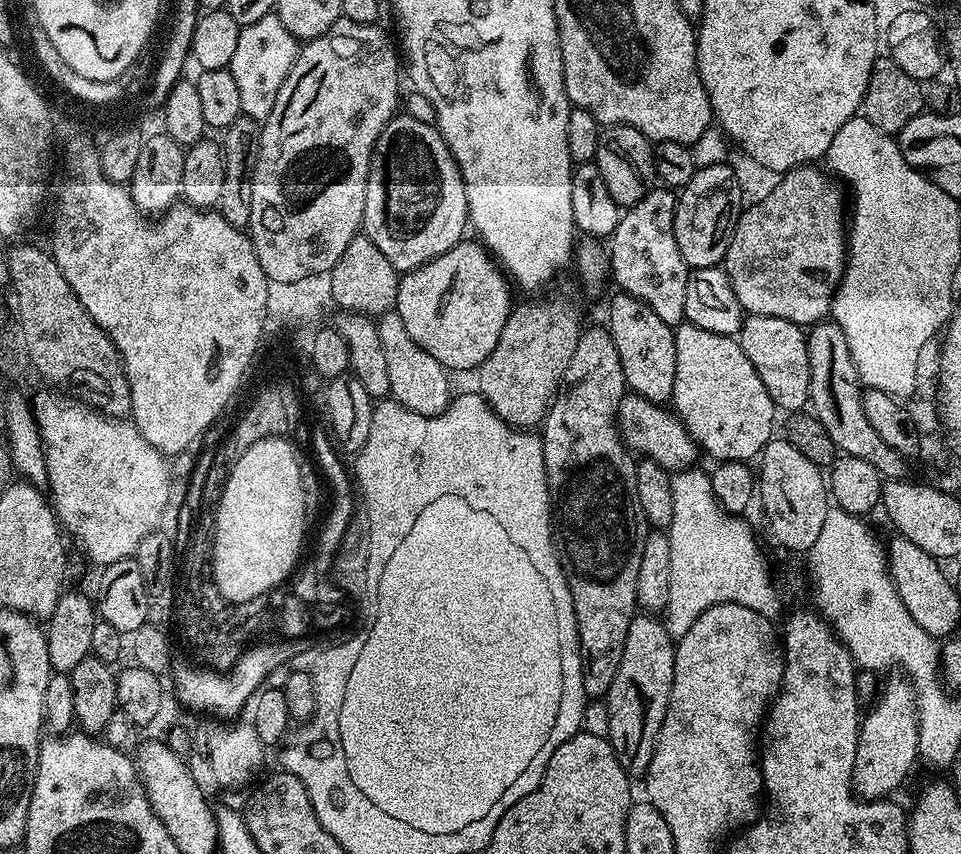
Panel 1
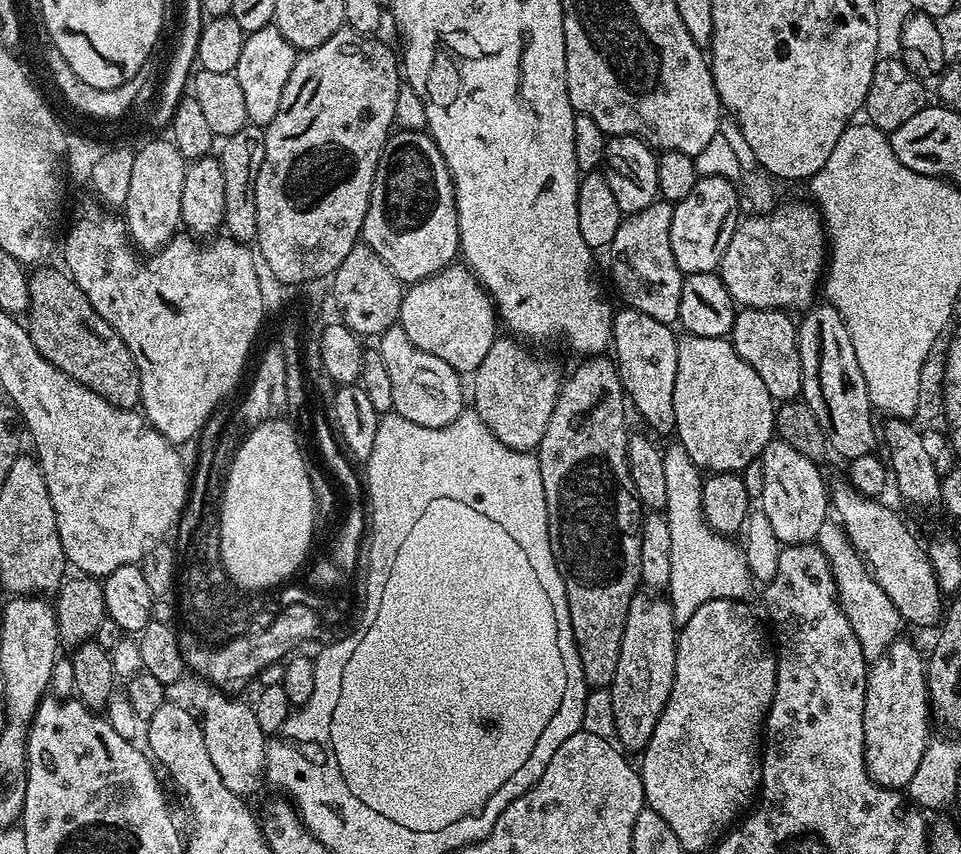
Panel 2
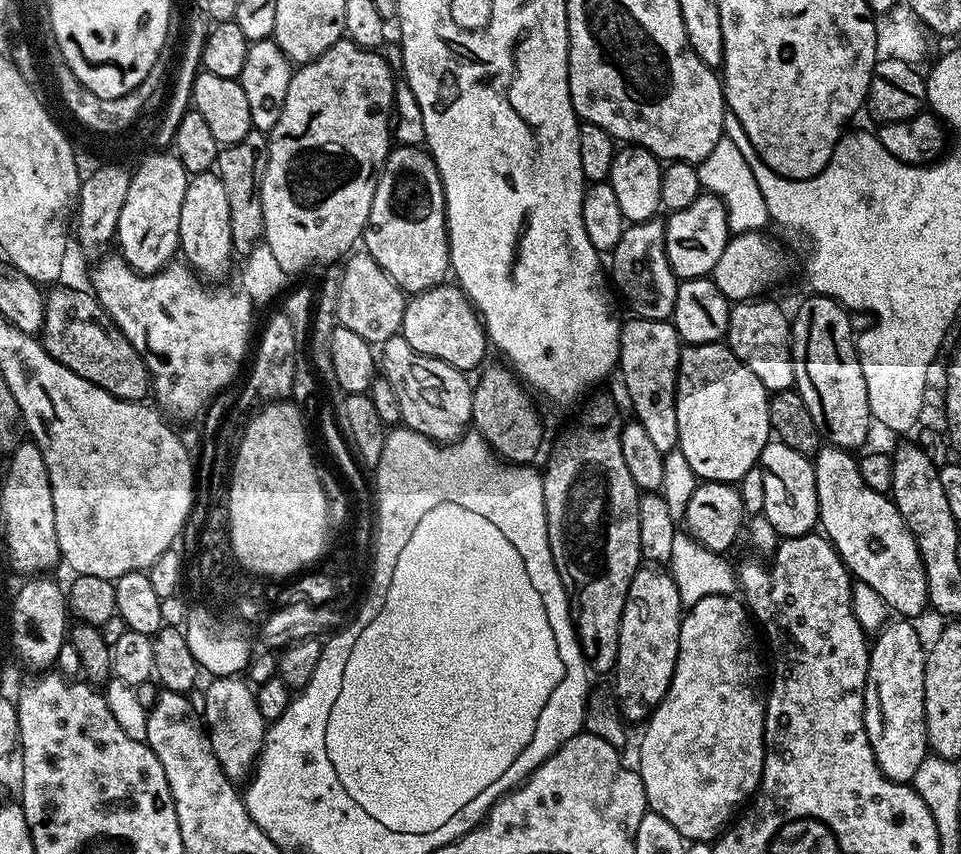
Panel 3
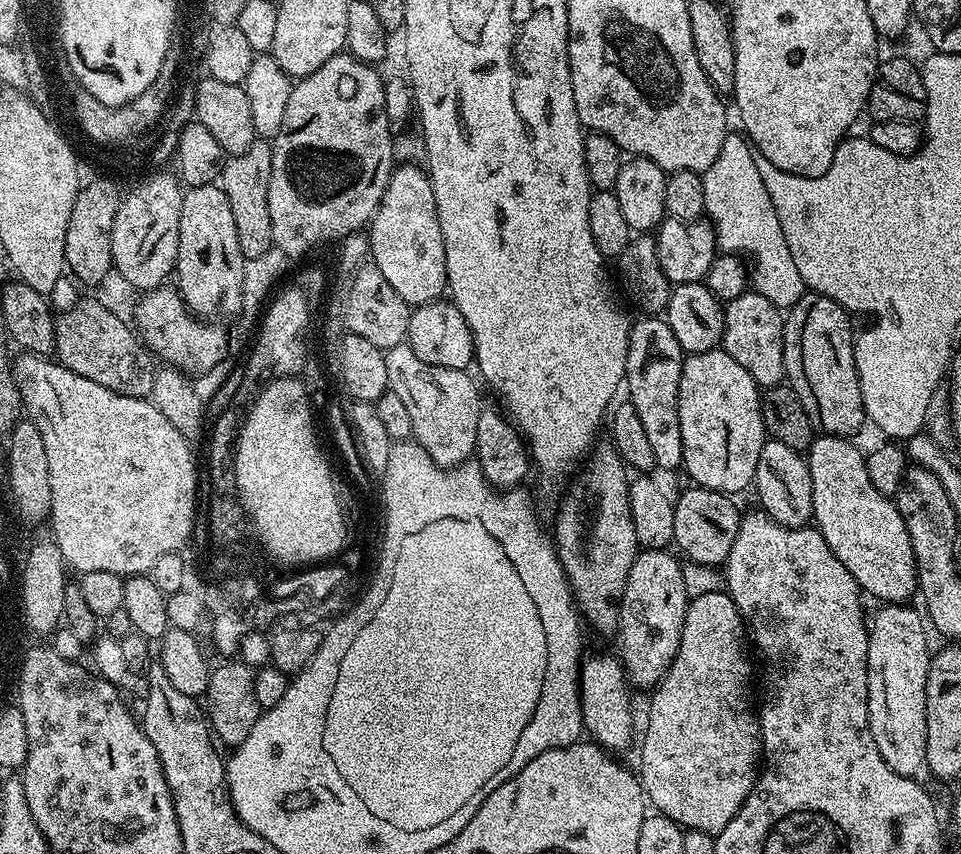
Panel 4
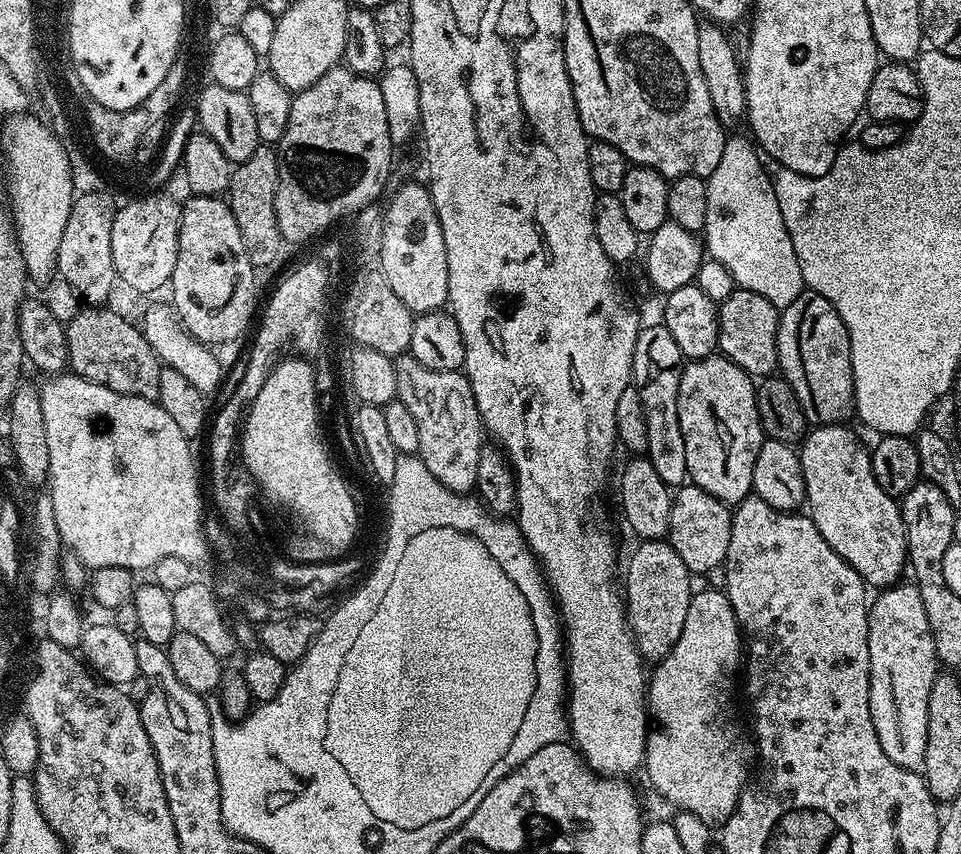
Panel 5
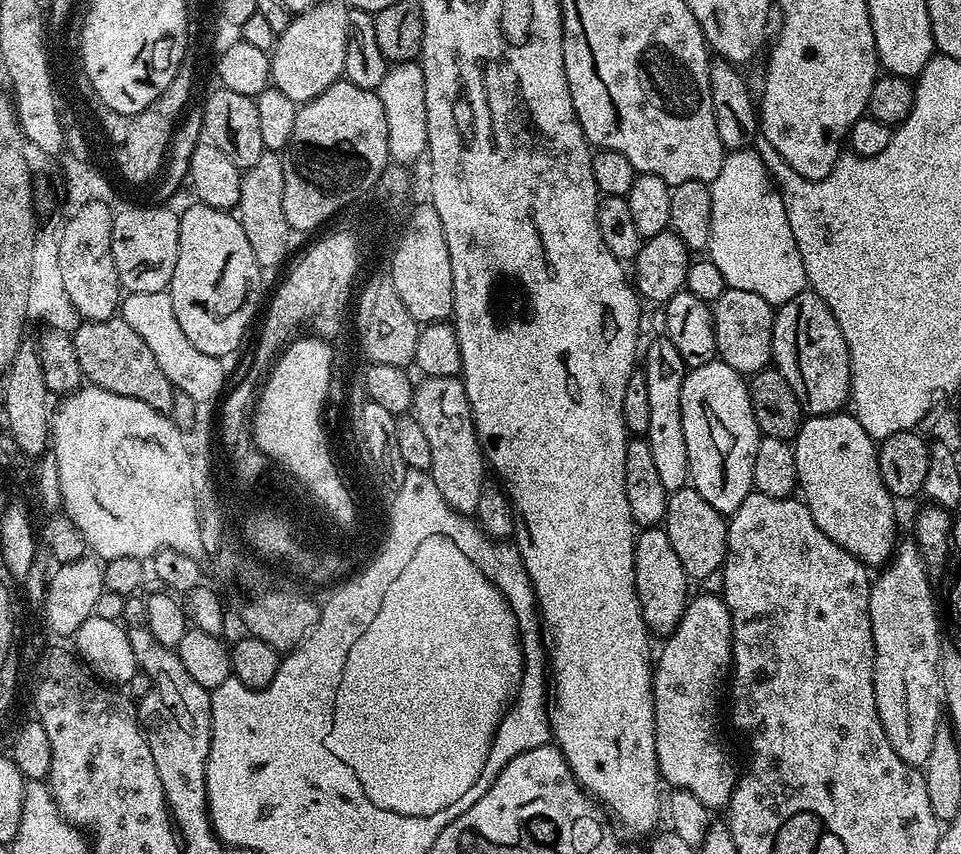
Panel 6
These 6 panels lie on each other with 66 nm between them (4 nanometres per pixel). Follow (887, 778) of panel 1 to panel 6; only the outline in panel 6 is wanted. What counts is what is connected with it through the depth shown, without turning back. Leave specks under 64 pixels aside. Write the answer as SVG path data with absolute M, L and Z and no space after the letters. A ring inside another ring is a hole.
M900 542L897 543L895 555L893 555L887 564L879 569L879 572L880 577L875 577L872 580L870 606L868 607L870 626L872 627L872 641L874 642L874 654L876 655L872 677L874 678L874 698L878 706L878 718L886 730L886 738L890 738L890 746L894 746L894 754L898 754L898 758L902 758L902 762L911 764L913 768L923 769L925 762L930 758L934 734L942 726L942 689L940 686L940 653L942 651L942 643L940 644L940 620L936 617L936 600L932 597L932 584L928 581L930 570L925 566L915 543L908 542L908 544L904 544L904 542Z

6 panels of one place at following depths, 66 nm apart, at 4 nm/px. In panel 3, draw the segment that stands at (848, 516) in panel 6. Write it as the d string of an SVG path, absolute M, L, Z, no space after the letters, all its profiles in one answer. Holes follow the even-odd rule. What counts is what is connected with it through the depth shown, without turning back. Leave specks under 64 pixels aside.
M821 447L814 457L816 466L816 485L818 486L818 510L820 511L819 527L827 536L832 547L840 555L840 561L847 566L849 573L859 583L870 586L886 602L886 606L897 617L917 618L929 607L928 583L922 558L918 554L916 535L909 530L902 514L898 514L896 503L885 493L870 490L862 482L859 459L847 448Z

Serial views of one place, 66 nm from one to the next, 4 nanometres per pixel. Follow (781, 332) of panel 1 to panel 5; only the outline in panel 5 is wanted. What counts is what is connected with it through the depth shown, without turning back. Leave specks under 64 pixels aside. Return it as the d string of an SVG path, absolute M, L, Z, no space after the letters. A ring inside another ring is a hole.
M737 287L719 304L720 309L720 343L719 351L730 362L734 362L743 372L753 378L763 378L777 371L778 326L780 312L761 294Z

